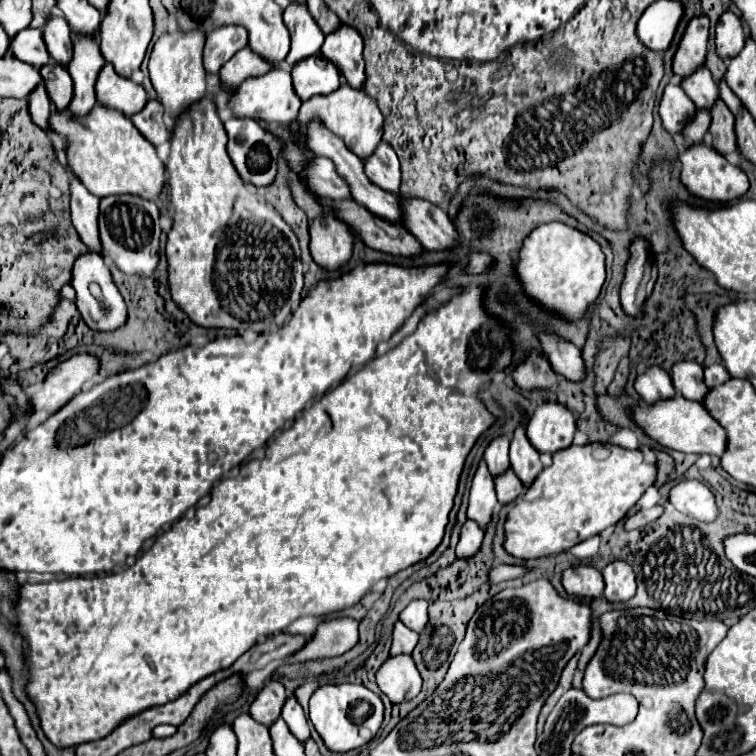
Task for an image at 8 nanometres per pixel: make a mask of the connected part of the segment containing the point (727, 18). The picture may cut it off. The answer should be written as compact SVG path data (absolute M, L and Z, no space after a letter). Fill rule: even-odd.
M733 12L721 14L717 26L715 26L715 52L721 60L729 62L735 58L745 46L745 30L741 26L741 20Z

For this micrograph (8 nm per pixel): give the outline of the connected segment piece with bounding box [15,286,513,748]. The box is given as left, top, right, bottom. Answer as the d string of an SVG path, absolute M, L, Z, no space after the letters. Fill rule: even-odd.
M473 286L473 288L469 288L467 292L455 296L453 300L449 300L447 304L443 304L443 306L439 306L439 308L427 312L427 316L419 322L417 330L415 330L413 334L409 334L407 338L403 338L403 342L401 342L399 346L395 346L393 350L389 350L389 352L383 354L383 356L377 356L377 358L369 360L367 366L365 366L363 370L359 370L357 374L353 374L353 376L349 376L347 380L343 380L337 388L329 390L319 402L315 402L311 408L307 408L307 410L295 420L295 424L293 424L289 430L283 430L275 440L271 440L271 442L267 444L267 454L265 454L263 460L251 460L251 462L247 462L245 466L241 466L241 470L239 470L237 476L225 478L225 480L221 480L219 484L215 484L215 488L213 488L213 492L211 492L211 502L205 504L205 506L201 506L201 508L197 508L193 520L185 522L185 518L181 518L177 524L173 524L173 528L171 528L169 532L165 532L161 538L157 538L155 544L143 554L143 558L139 558L131 568L127 568L127 570L123 570L123 572L119 572L119 574L107 574L107 576L95 576L95 578L65 578L65 580L53 580L53 582L47 582L47 584L41 582L41 584L23 584L23 586L21 586L21 594L19 594L19 602L17 602L17 606L15 606L15 614L17 614L17 620L19 620L19 634L21 634L21 636L27 640L27 644L29 644L27 660L33 662L33 666L29 668L31 678L29 678L29 684L27 684L27 692L29 692L31 700L37 704L39 718L41 718L41 728L43 728L43 732L47 734L47 738L49 738L53 744L57 744L57 746L61 746L61 748L63 748L63 746L77 746L77 744L81 744L81 742L99 740L99 738L107 736L107 734L109 734L117 724L121 724L127 716L133 716L133 714L141 712L141 710L151 708L151 706L157 706L157 704L171 702L171 700L179 698L179 696L181 696L189 686L193 686L195 682L207 678L207 676L213 674L213 672L219 672L219 670L223 670L223 668L229 668L241 654L245 654L245 652L255 644L255 640L257 640L259 634L263 634L263 636L279 634L279 632L283 632L293 620L297 620L297 618L301 618L301 616L327 616L327 614L333 614L333 612L351 608L351 606L359 604L361 598L371 590L371 586L377 584L381 578L389 578L389 576L397 574L399 570L409 568L409 566L413 566L413 564L425 560L427 556L431 556L431 554L435 552L435 548L441 544L443 534L445 534L447 516L449 516L449 512L451 512L451 508L453 508L453 498L455 498L455 494L457 494L459 476L461 476L465 458L467 458L467 454L471 452L471 448L473 448L473 444L477 442L477 438L479 438L485 430L489 430L489 428L493 426L493 422L495 422L495 416L487 410L487 406L485 406L483 400L479 398L479 392L481 392L483 386L487 386L487 384L493 380L493 374L495 374L495 372L505 370L507 366L511 366L511 360L513 360L513 346L511 346L511 342L513 342L513 338L511 338L511 336L513 336L513 330L511 330L501 318L497 318L495 314L491 314L491 312L485 308L483 298L485 298L485 286Z

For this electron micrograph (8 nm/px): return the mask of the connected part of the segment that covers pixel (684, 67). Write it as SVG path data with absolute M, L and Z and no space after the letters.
M705 14L693 16L679 40L679 48L673 56L673 72L677 76L689 76L695 68L703 66L709 40L709 18Z

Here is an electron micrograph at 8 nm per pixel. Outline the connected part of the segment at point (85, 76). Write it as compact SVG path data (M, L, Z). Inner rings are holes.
M95 36L73 38L73 60L67 66L75 88L75 96L69 104L73 116L87 116L95 108L95 80L103 64L105 58L99 52L99 42Z

